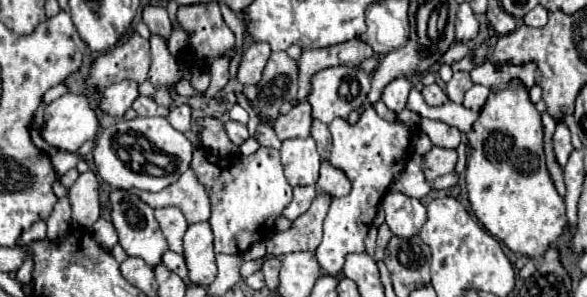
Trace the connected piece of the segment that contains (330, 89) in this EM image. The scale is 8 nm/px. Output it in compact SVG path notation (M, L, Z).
M328 67L312 77L312 89L306 101L312 105L312 117L320 119L322 123L330 123L334 117L348 117L356 111L368 97L370 91L370 75L364 73L360 67Z

